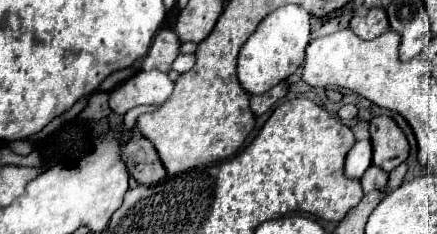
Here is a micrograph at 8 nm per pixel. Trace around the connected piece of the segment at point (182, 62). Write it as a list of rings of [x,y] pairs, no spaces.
[[[179,54],[177,60],[173,62],[173,70],[179,74],[185,74],[195,66],[195,60],[197,60],[195,54]]]

